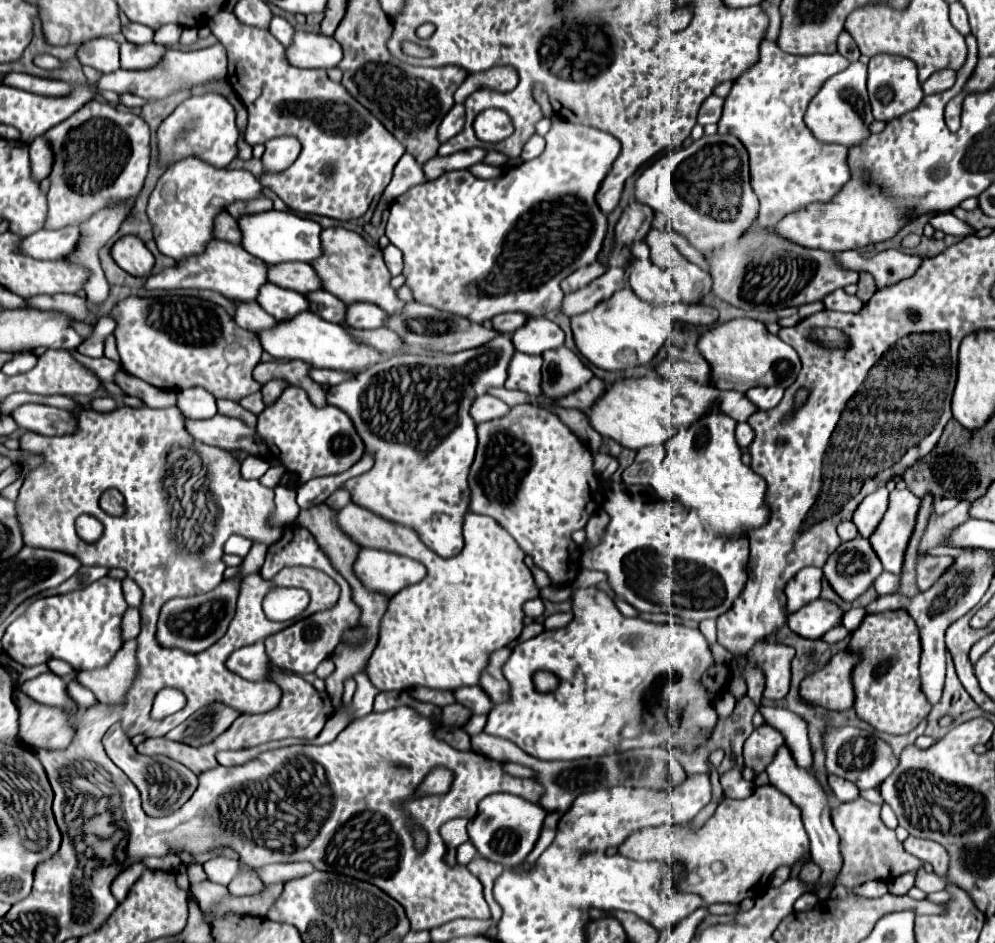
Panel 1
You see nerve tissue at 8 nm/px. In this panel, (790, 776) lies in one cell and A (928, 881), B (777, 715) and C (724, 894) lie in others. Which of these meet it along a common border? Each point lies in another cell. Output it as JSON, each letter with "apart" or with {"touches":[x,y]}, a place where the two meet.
{"A":"apart","B":{"touches":[793,758]},"C":{"touches":[801,812]}}

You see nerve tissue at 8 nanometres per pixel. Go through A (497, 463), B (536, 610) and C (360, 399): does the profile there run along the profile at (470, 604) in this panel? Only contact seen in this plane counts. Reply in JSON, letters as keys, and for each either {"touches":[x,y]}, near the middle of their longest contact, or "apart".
{"A":{"touches":[503,527]},"B":{"touches":[525,602]},"C":{"touches":[416,531]}}

